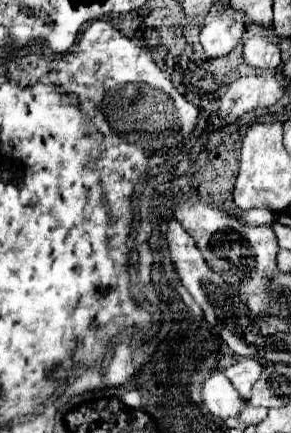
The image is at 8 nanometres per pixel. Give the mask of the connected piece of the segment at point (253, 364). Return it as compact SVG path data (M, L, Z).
M241 360L241 362L237 362L237 364L233 364L233 366L229 366L229 368L225 368L223 370L223 374L231 380L231 384L233 384L233 388L239 392L239 396L243 398L243 400L249 400L249 396L251 396L251 386L253 386L253 382L257 380L257 376L261 374L261 364L257 362L257 360Z

